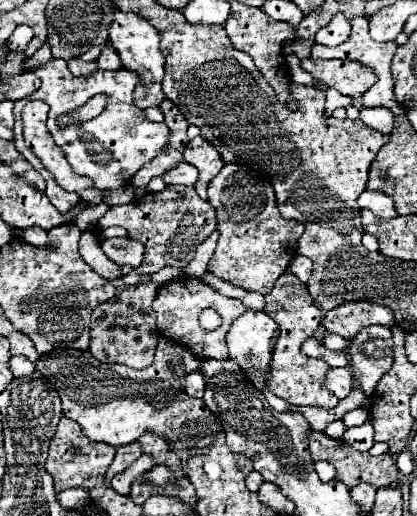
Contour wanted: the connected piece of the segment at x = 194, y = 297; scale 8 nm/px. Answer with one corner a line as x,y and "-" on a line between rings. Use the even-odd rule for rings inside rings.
180,278
174,280
166,286
160,286
158,296
154,300
154,310
158,314
158,330
164,338
186,346
192,350
198,358
228,358
228,348
226,348
226,332
232,324
232,320
240,314
246,312
246,306
240,300
226,298
218,292
214,292
210,286
206,286
200,278
-
204,308
214,308
222,316
222,326
214,332
206,332
200,328
198,314

